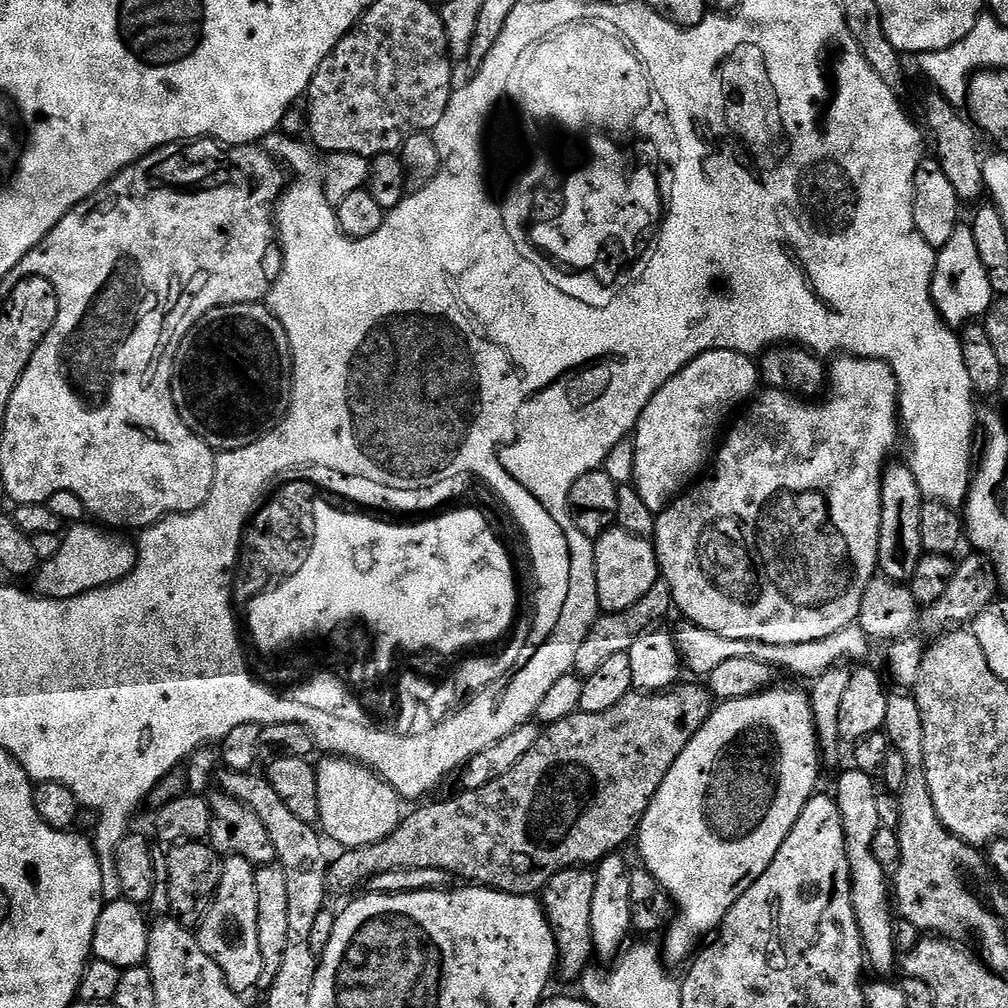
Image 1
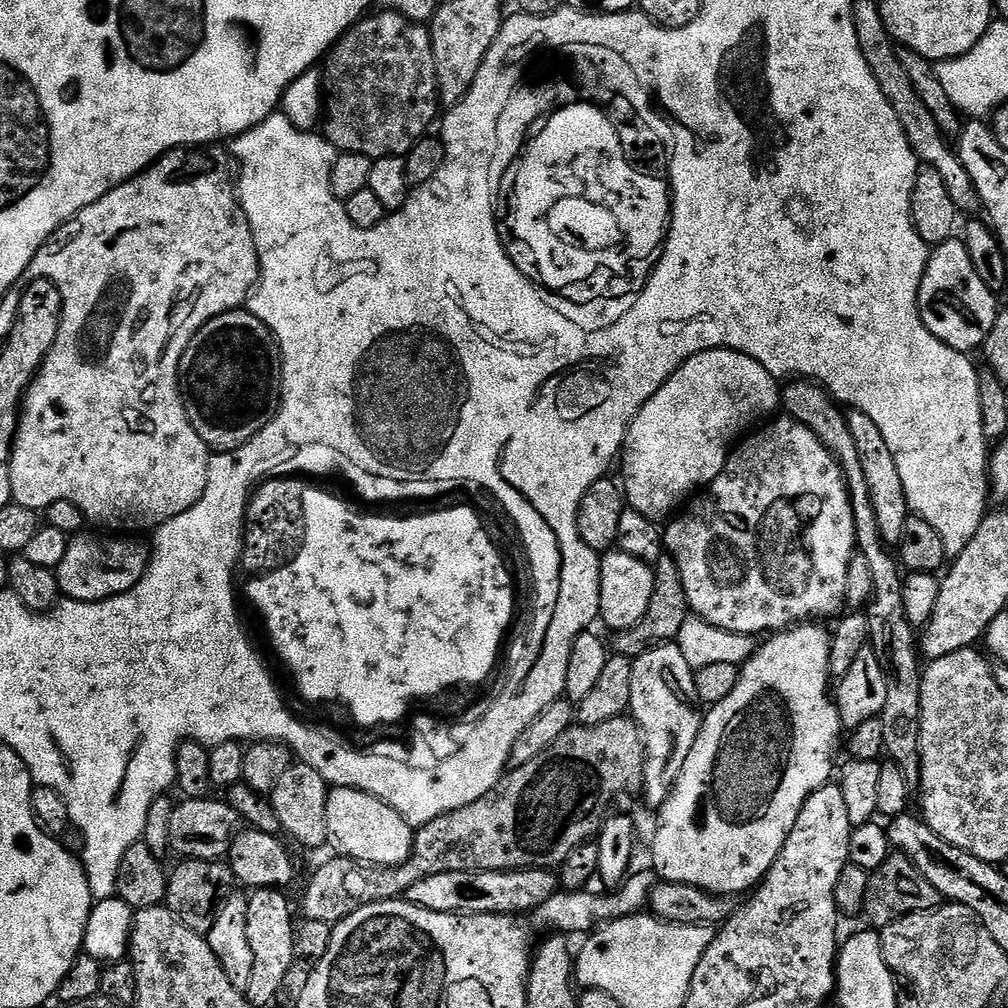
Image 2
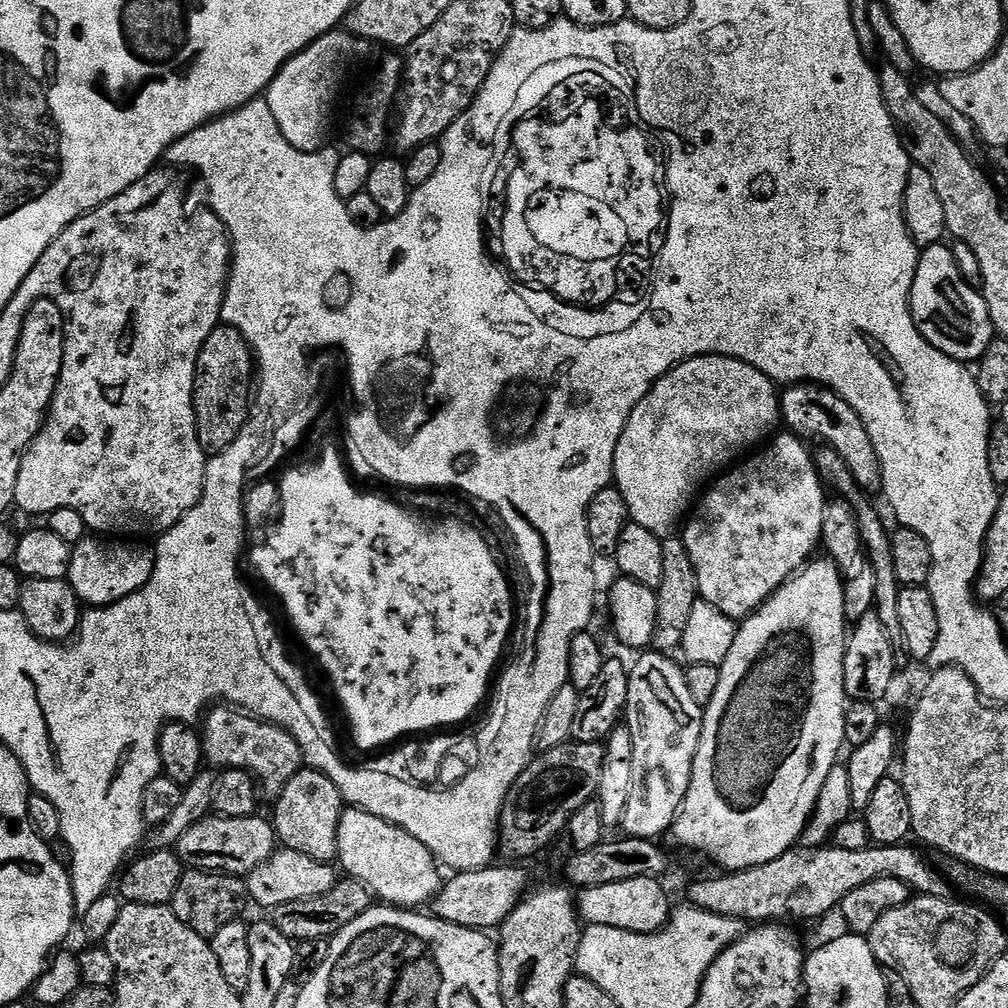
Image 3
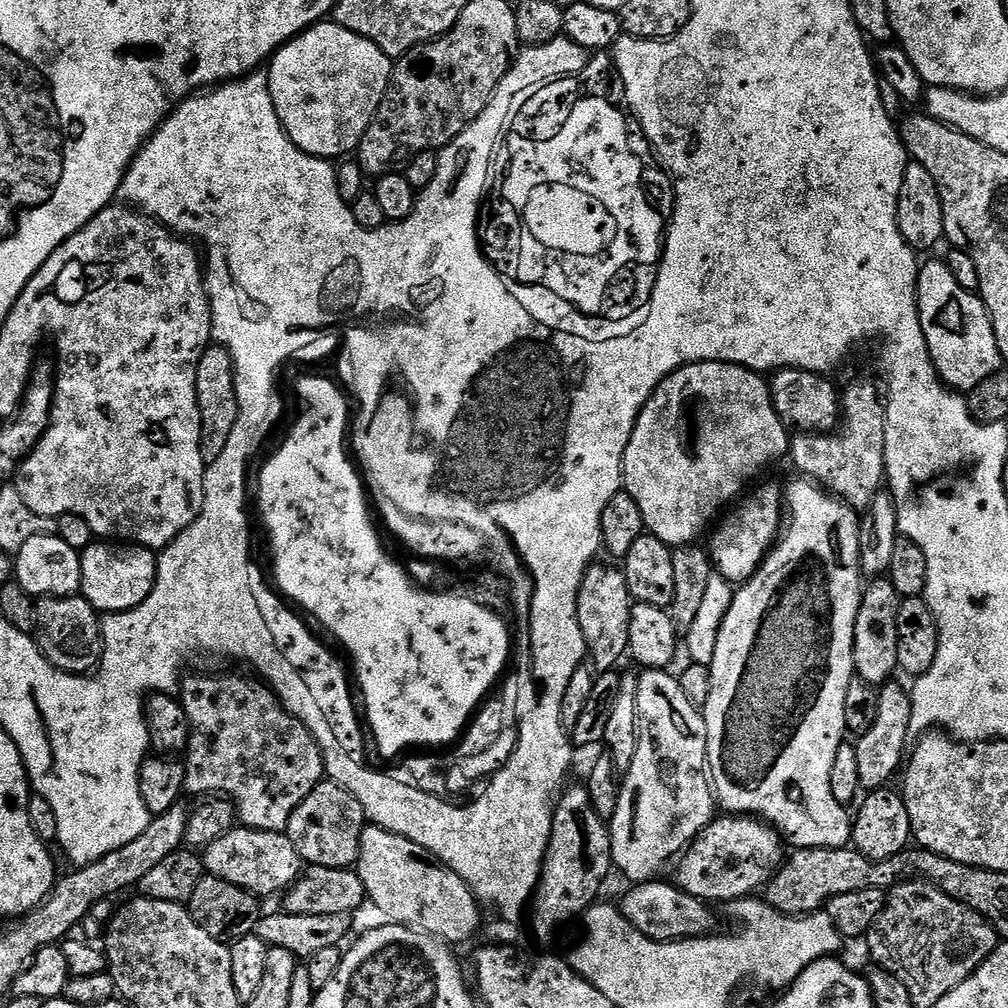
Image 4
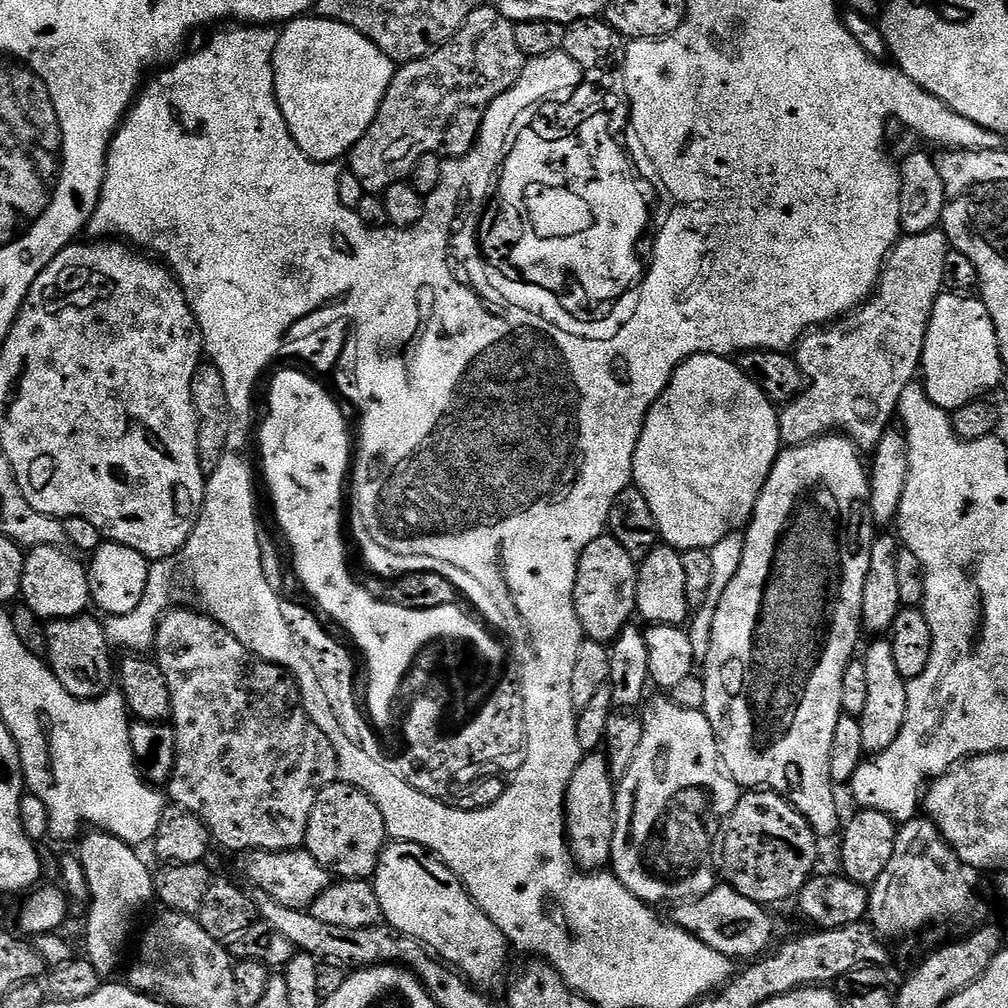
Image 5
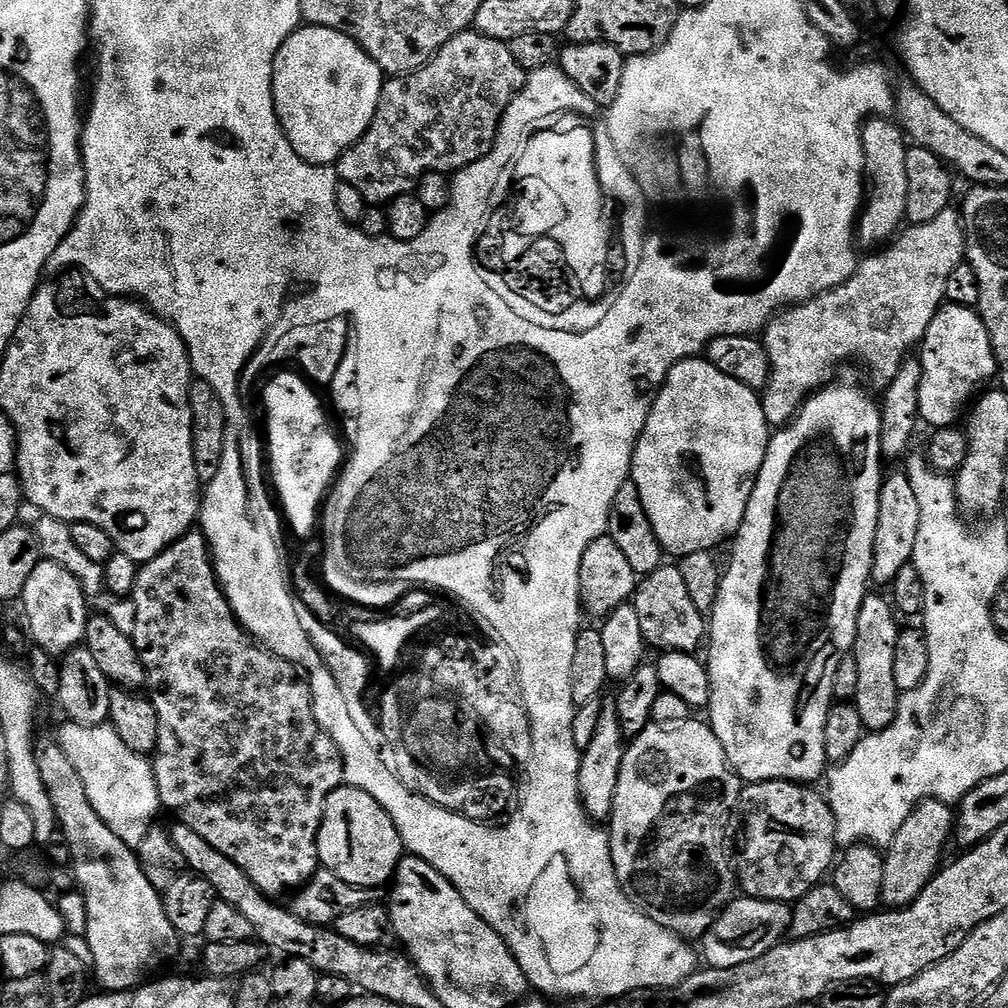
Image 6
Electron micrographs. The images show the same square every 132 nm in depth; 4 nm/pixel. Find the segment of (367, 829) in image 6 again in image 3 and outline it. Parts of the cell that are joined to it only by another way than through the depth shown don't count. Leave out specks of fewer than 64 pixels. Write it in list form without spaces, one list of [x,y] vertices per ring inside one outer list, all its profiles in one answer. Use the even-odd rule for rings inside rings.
[[[303,767],[275,797],[276,813],[270,819],[276,829],[276,839],[290,850],[298,850],[298,854],[306,854],[306,858],[314,858],[325,862],[337,859],[338,822],[346,807],[342,794],[326,774]]]

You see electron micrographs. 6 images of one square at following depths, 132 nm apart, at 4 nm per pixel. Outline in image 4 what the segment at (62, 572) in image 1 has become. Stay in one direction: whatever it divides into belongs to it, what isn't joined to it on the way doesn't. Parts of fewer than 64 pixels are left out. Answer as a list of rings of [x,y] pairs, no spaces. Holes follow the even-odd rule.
[[[94,542],[80,553],[80,592],[97,613],[129,612],[146,600],[156,581],[157,553],[151,548],[127,542]]]

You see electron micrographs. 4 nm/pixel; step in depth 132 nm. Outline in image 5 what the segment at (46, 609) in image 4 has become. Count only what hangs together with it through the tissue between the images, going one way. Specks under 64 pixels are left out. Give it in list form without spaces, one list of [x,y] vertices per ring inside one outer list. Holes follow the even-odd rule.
[[[92,614],[47,621],[44,633],[48,639],[46,663],[62,686],[79,700],[97,700],[109,691],[114,680],[114,660],[108,657],[110,645],[103,623]]]

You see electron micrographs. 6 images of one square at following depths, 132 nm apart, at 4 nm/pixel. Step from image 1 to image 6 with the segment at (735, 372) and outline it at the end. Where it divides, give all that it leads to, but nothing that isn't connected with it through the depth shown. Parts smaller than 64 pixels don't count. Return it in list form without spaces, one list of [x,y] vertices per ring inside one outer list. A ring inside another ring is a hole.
[[[706,358],[683,360],[674,365],[656,393],[656,401],[636,443],[630,477],[631,483],[638,486],[638,494],[642,494],[650,526],[654,526],[654,534],[658,534],[658,542],[669,557],[712,552],[723,540],[735,537],[768,453],[769,439],[770,429],[757,389],[726,378]]]

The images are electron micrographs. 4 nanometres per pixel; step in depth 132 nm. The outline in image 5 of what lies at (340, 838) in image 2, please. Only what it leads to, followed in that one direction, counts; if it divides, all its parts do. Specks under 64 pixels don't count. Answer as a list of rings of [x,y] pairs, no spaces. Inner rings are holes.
[[[401,840],[385,843],[370,883],[378,896],[380,915],[389,928],[397,928],[402,934],[422,942],[445,964],[467,977],[473,985],[492,984],[499,978],[504,963],[508,960],[508,952],[510,953],[508,939],[504,937],[502,930],[498,930],[498,926],[494,926],[494,922],[490,922],[488,915],[475,904],[460,879],[432,853],[427,852],[422,846]]]

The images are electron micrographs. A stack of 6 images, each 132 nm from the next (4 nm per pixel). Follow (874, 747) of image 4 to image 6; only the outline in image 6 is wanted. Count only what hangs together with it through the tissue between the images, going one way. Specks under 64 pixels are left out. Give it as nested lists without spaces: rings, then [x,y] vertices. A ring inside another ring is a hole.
[[[870,594],[862,602],[856,627],[854,655],[858,662],[858,690],[855,705],[868,732],[880,732],[896,721],[898,693],[894,686],[894,646],[898,646],[901,629],[896,628],[897,613],[887,599]]]

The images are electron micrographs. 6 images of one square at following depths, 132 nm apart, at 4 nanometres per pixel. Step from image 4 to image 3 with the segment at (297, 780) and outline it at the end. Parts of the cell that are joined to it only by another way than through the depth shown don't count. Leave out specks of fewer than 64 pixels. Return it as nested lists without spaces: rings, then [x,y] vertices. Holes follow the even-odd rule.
[[[216,706],[203,717],[202,725],[202,756],[205,761],[208,760],[217,769],[226,768],[244,768],[247,772],[256,777],[259,787],[269,798],[275,798],[280,795],[280,791],[298,774],[301,768],[305,767],[304,755],[298,746],[298,742],[286,730],[274,726],[265,720],[259,720],[257,716],[251,714],[241,714],[237,709],[231,706]]]

